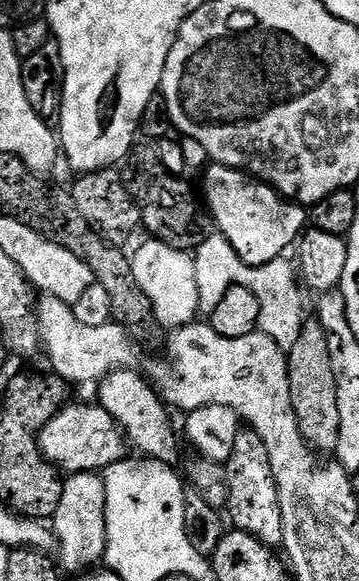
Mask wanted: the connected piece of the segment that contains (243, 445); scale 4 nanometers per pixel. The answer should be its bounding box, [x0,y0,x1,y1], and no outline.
[226,427,283,547]

